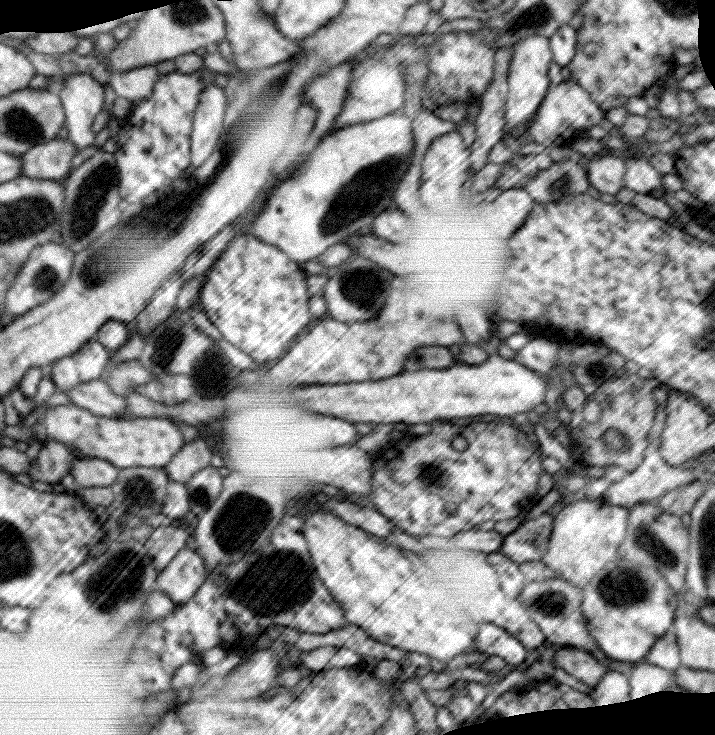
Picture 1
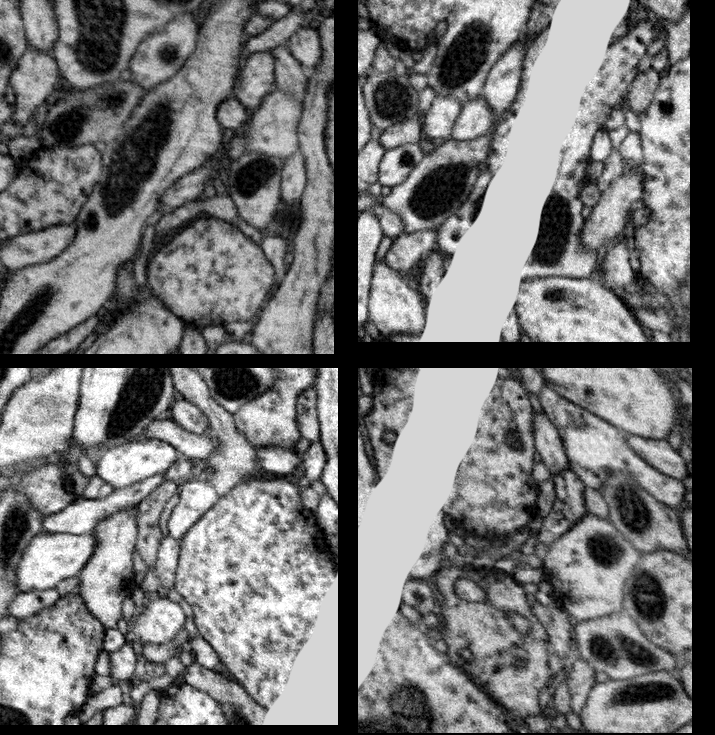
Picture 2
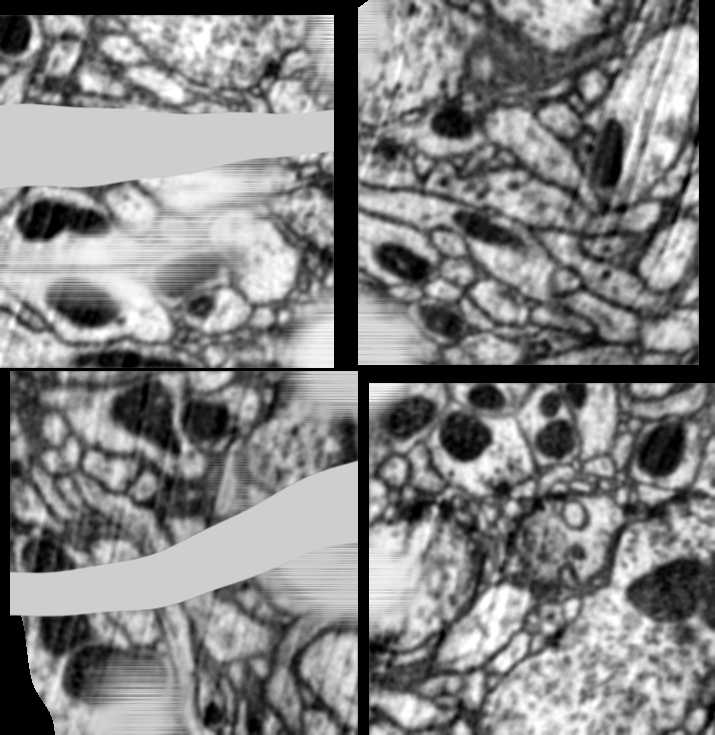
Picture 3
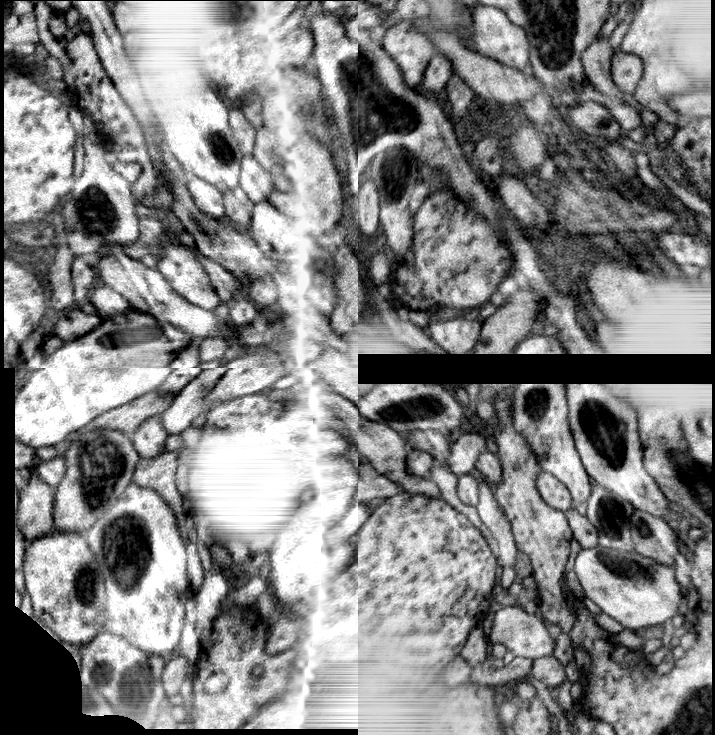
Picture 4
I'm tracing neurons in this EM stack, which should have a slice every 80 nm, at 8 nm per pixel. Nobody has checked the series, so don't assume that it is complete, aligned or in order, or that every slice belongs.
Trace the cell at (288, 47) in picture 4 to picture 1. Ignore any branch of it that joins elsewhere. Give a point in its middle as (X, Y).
(87, 472)

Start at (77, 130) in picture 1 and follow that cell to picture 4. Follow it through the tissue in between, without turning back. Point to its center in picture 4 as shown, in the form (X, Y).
(697, 104)

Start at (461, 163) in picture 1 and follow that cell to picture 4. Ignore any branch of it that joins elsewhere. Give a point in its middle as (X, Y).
(550, 490)

